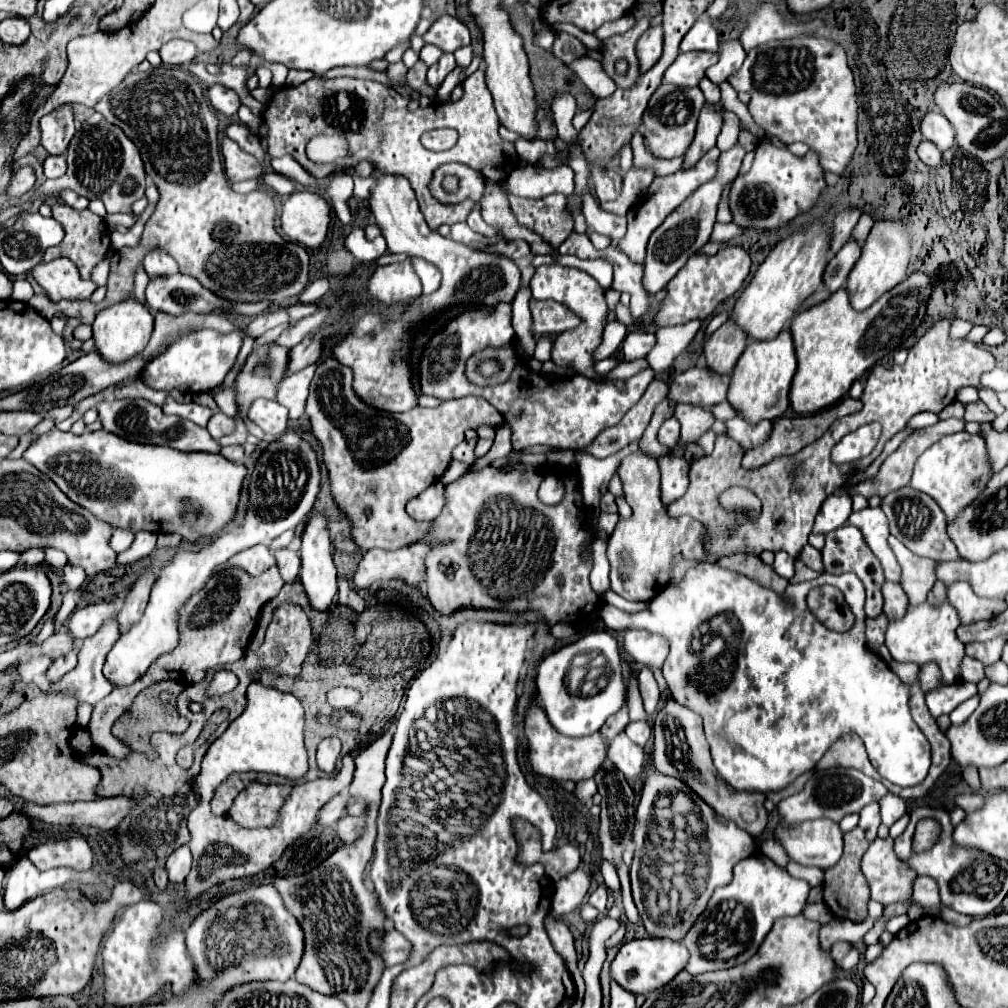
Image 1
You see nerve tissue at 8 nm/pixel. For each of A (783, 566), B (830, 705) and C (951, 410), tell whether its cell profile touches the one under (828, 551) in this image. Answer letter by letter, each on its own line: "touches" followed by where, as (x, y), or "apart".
A: apart
B: touches (859, 579)
C: apart

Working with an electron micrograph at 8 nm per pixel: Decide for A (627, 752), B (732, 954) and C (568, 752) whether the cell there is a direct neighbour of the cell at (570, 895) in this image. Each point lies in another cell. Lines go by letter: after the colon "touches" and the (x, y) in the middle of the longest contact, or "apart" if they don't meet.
A: apart
B: apart
C: apart

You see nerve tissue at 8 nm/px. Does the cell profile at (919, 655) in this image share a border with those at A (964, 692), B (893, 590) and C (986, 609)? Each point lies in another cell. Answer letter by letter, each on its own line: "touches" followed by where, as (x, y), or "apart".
A: touches (952, 683)
B: touches (902, 615)
C: touches (956, 611)

